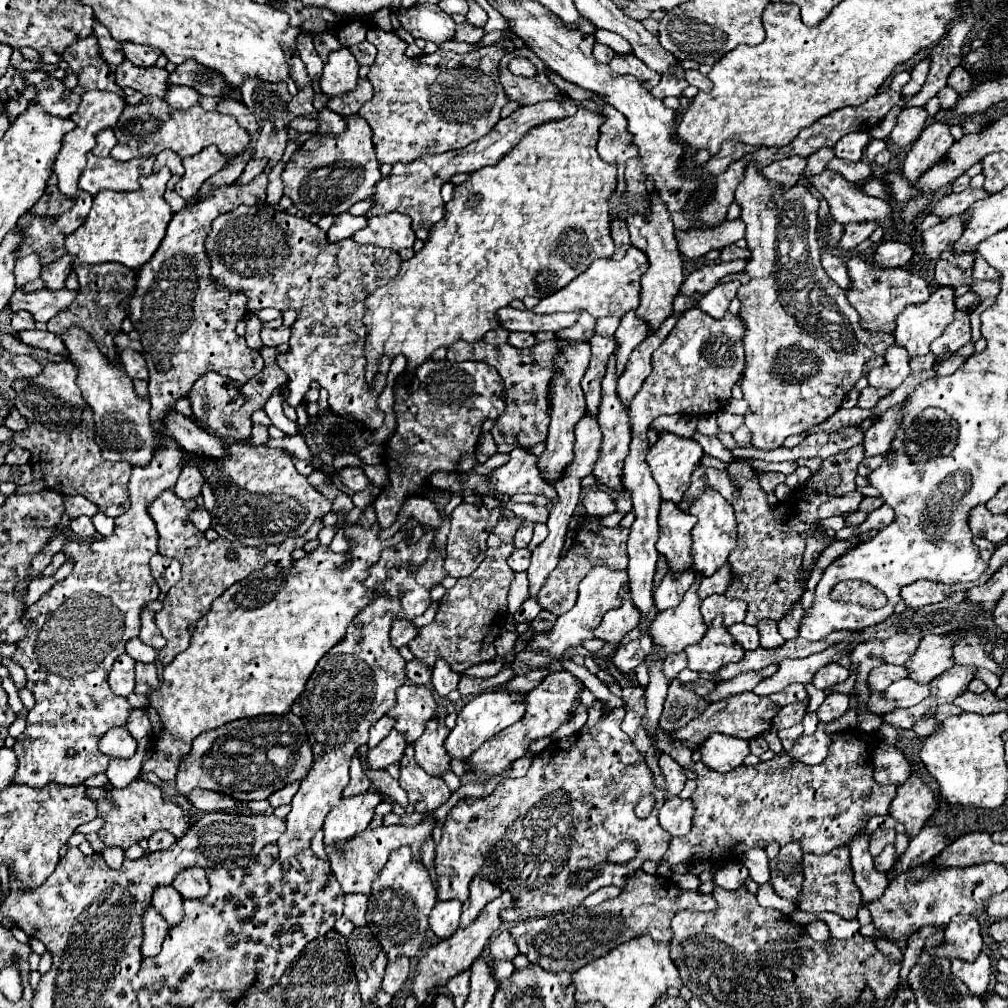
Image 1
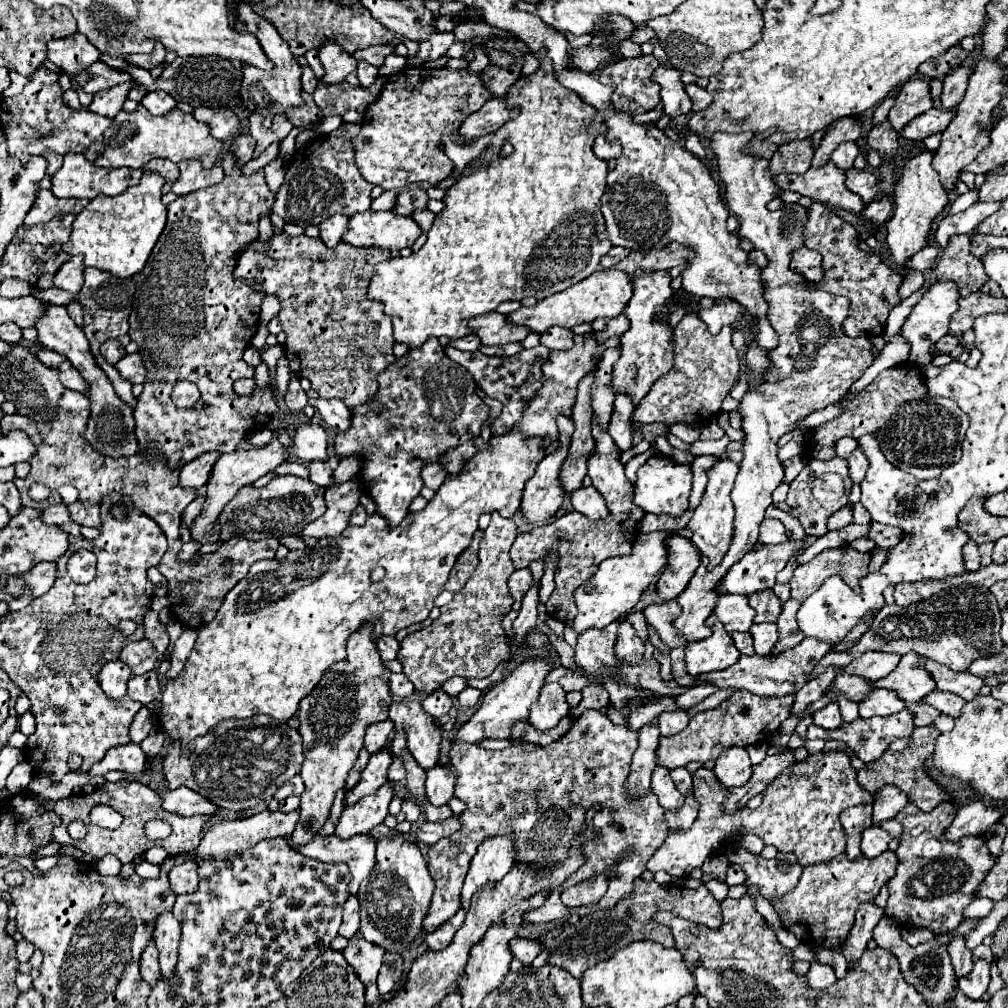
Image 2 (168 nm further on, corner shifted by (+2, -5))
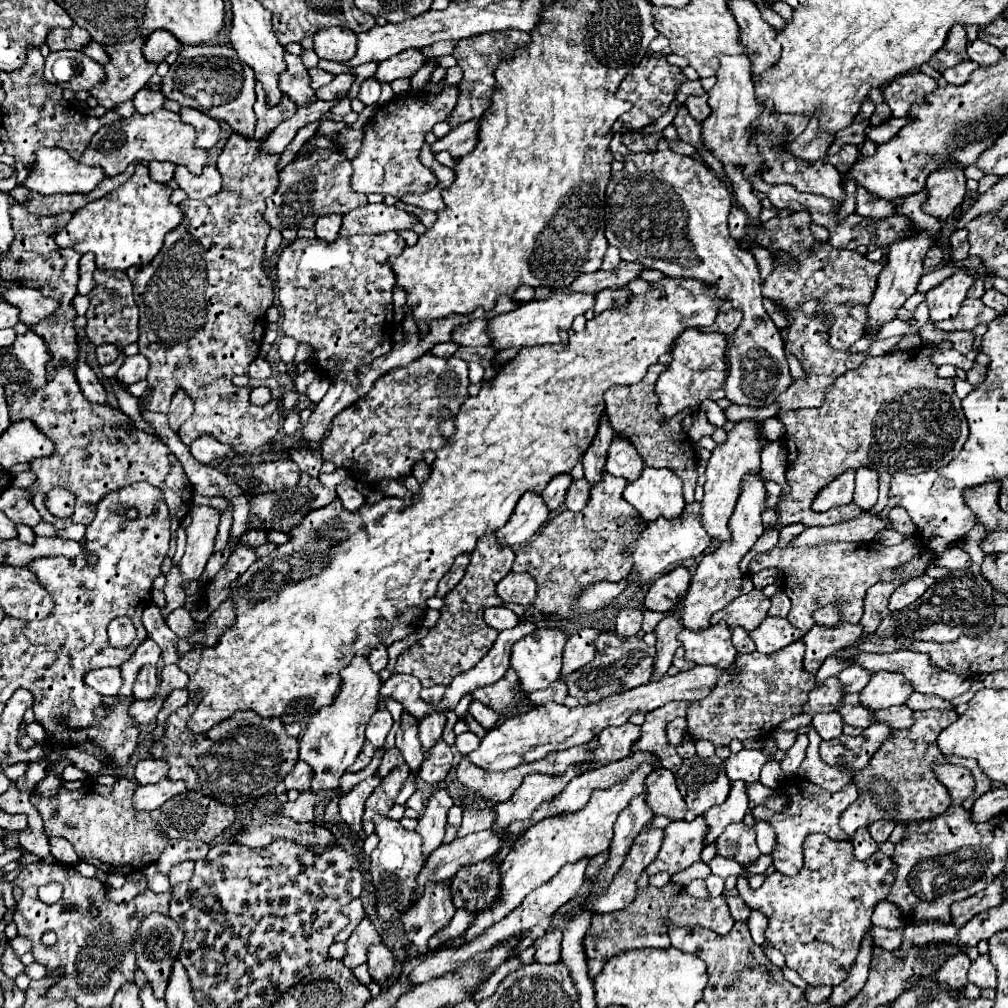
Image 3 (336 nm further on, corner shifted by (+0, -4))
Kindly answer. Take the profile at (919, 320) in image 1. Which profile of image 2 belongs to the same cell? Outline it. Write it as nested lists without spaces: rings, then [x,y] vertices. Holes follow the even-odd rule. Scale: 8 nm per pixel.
[[[937,281],[937,283],[923,295],[923,299],[915,305],[913,313],[907,317],[905,325],[901,327],[903,337],[911,343],[909,363],[919,365],[919,367],[925,367],[925,365],[931,363],[929,349],[931,349],[931,345],[933,345],[935,341],[939,341],[939,339],[949,331],[949,319],[951,319],[951,315],[959,309],[957,299],[959,299],[959,291],[957,291],[957,285],[955,285],[953,281]]]

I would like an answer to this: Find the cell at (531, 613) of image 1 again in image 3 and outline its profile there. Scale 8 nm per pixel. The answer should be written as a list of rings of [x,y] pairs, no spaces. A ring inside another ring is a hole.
[[[497,606],[497,608],[487,608],[485,610],[485,622],[497,630],[505,630],[505,628],[513,628],[519,624],[519,616],[505,608],[505,606]]]

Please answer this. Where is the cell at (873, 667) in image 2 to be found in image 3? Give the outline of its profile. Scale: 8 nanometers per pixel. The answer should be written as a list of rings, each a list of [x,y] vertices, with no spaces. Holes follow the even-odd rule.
[[[851,664],[839,674],[839,680],[845,684],[845,692],[861,692],[873,674],[875,672],[863,668],[861,664]]]

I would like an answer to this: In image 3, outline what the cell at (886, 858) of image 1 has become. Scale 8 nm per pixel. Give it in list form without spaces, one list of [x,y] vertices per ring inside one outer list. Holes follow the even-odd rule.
[[[811,834],[805,844],[805,864],[797,876],[785,876],[773,872],[765,878],[763,886],[751,890],[745,876],[737,878],[737,890],[749,908],[761,910],[769,916],[769,926],[765,930],[767,940],[785,956],[787,966],[793,968],[811,986],[837,986],[845,980],[853,960],[859,952],[859,944],[871,926],[871,914],[877,902],[885,900],[887,892],[897,874],[897,864],[883,852],[875,852],[869,860],[857,860],[853,856],[853,844],[849,840],[831,840],[825,834]]]

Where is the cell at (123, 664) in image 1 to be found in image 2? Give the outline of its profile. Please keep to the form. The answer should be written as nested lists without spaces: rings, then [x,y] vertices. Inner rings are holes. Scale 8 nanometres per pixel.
[[[109,661],[103,665],[99,673],[99,685],[111,699],[121,699],[127,695],[127,681],[131,677],[131,669],[123,661]]]

